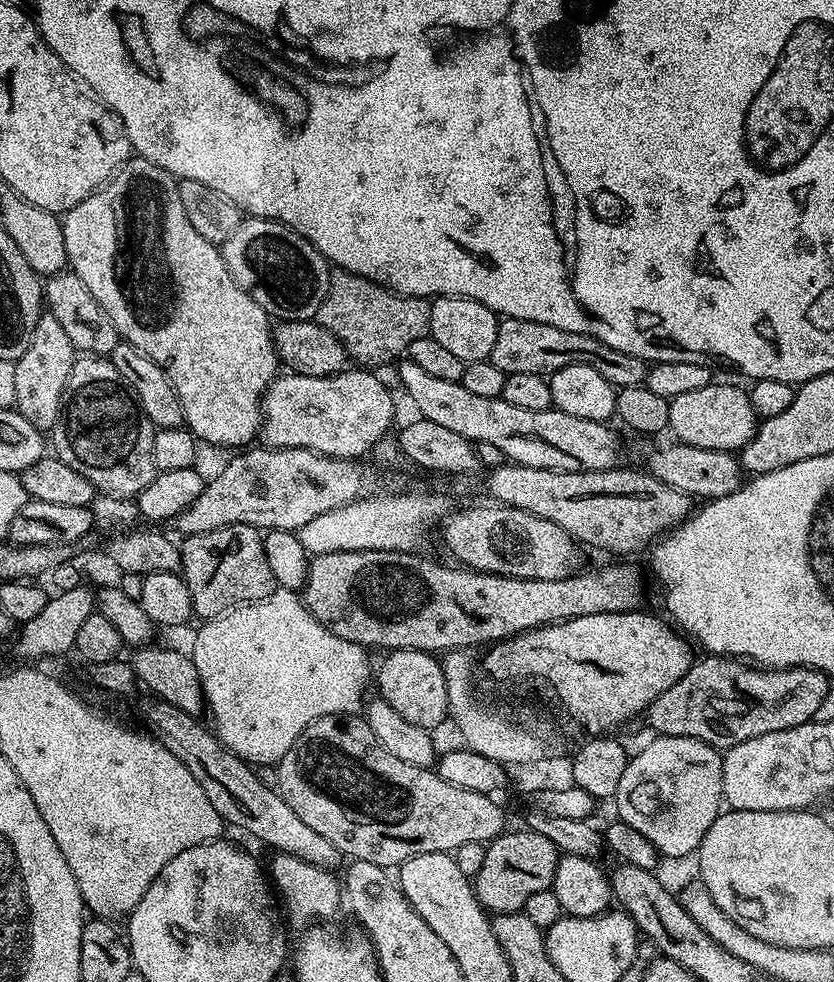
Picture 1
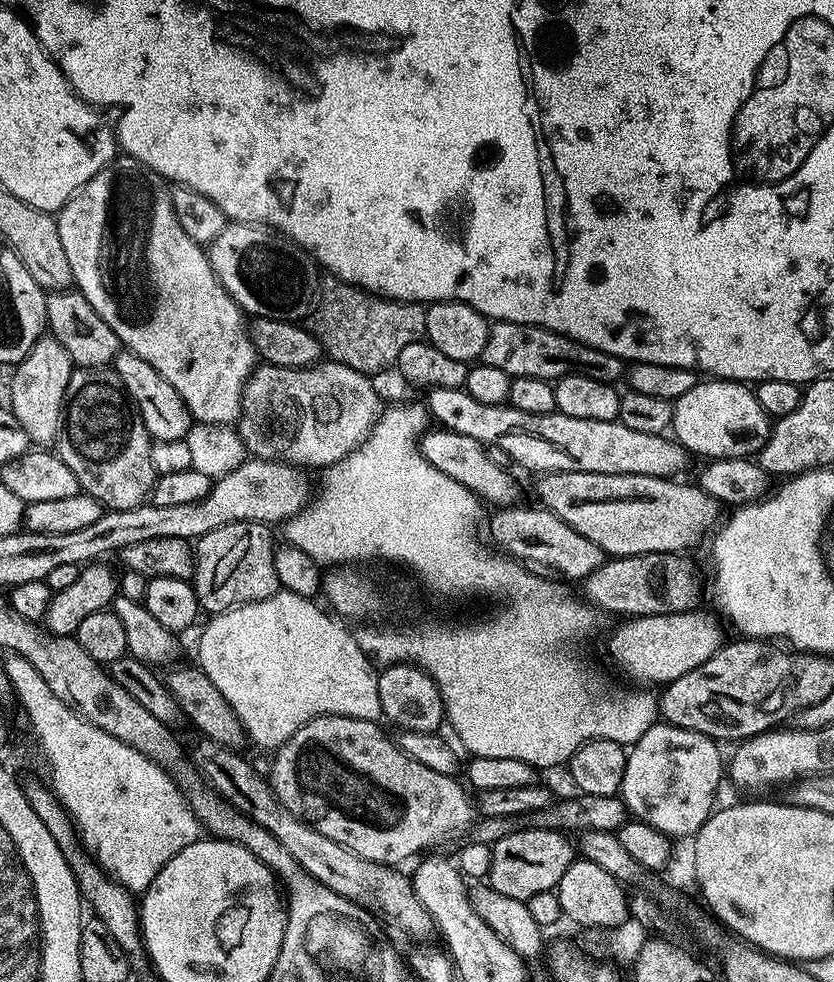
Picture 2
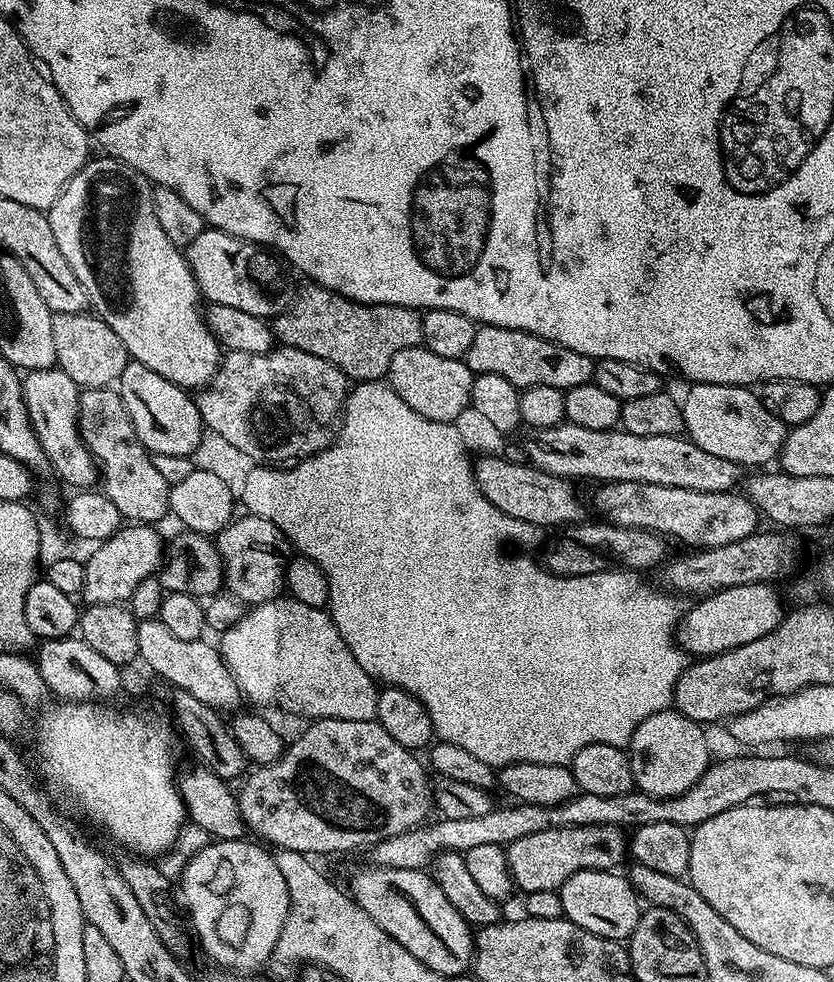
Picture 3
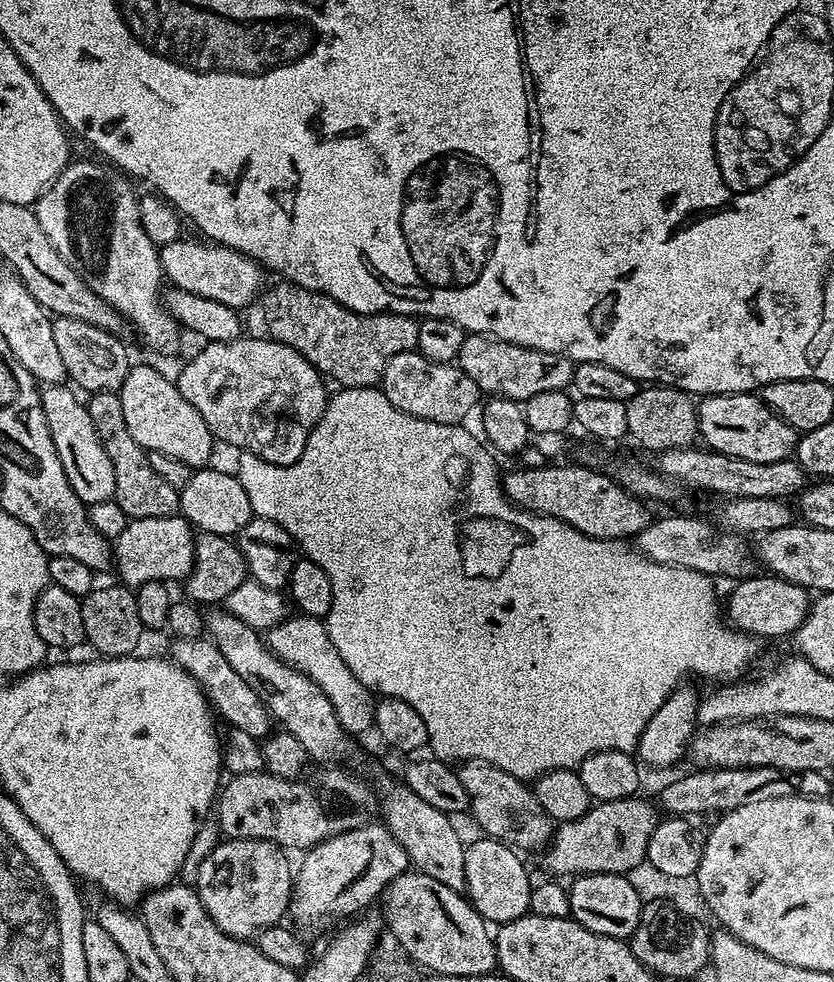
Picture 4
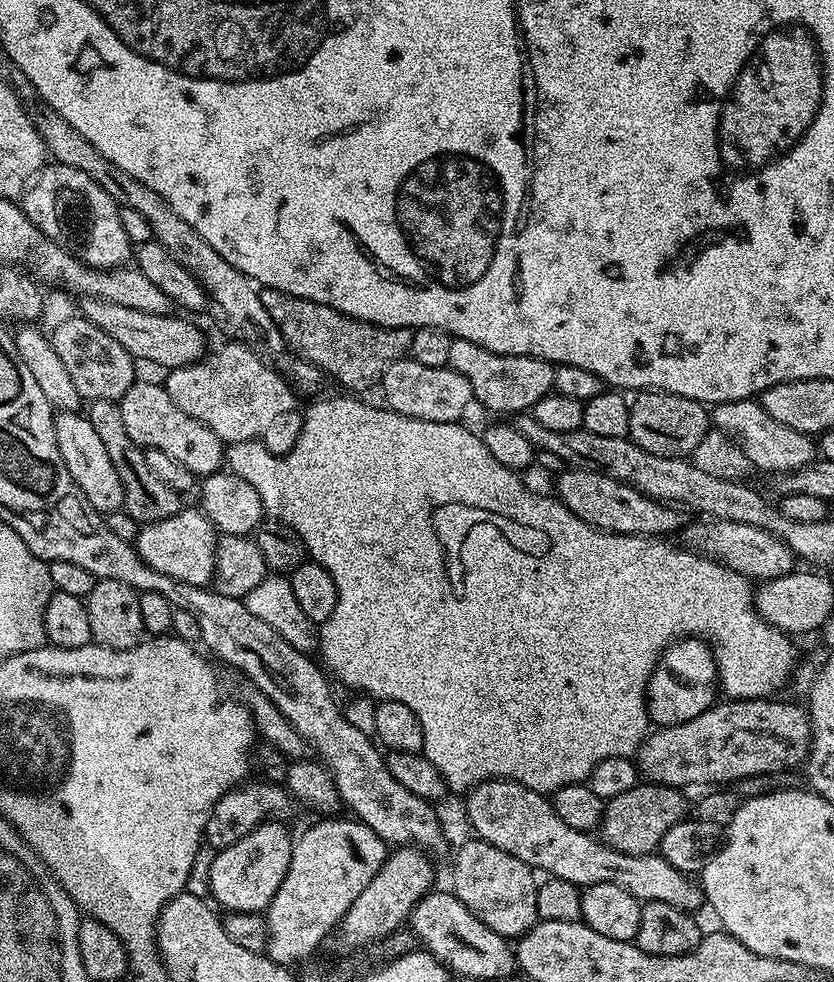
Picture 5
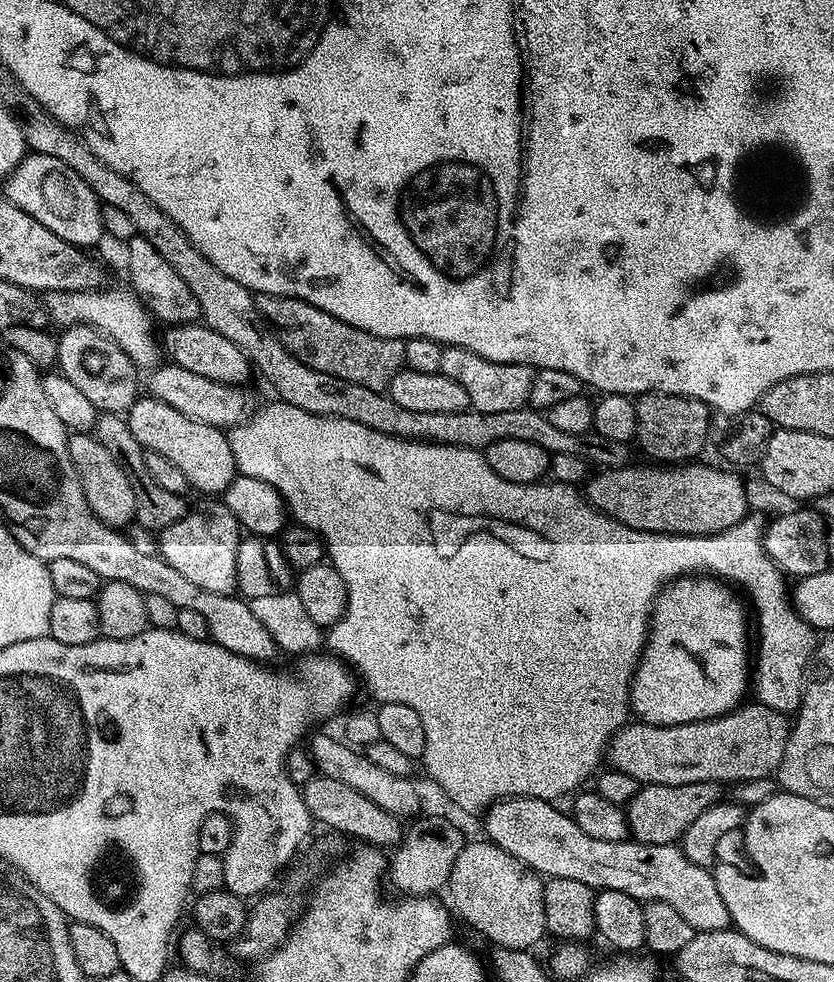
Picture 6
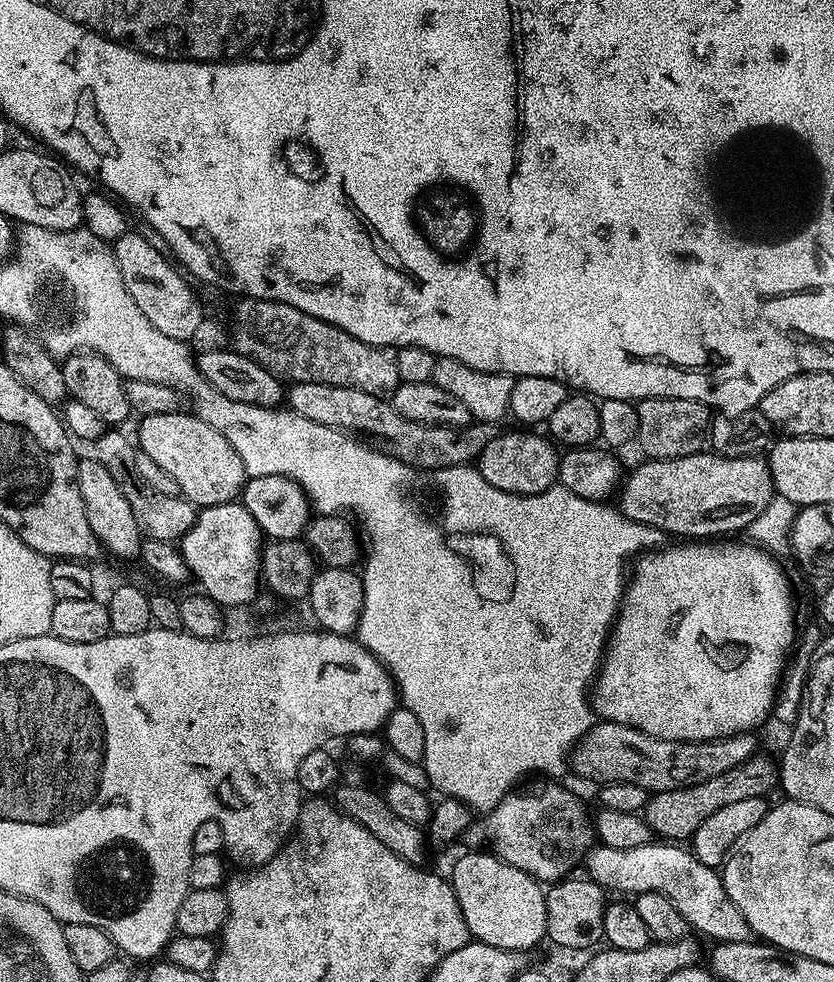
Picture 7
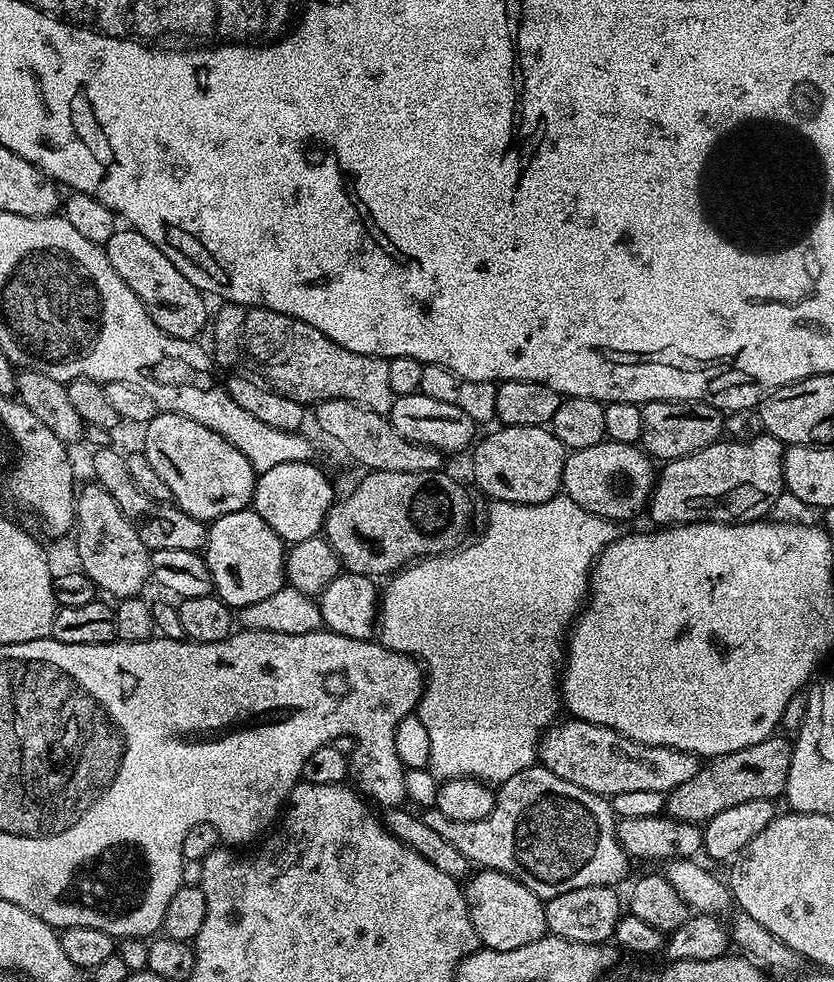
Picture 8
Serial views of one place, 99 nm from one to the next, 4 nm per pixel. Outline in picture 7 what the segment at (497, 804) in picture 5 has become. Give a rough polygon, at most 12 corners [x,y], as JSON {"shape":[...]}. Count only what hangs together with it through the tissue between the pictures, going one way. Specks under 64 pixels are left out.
{"shape":[[679,843],[593,846],[587,879],[657,892],[712,942],[753,939],[721,873]]}

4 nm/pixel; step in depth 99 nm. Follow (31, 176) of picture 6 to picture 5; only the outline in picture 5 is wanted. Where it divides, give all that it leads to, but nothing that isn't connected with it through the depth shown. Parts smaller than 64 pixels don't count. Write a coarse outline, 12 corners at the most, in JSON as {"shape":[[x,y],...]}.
{"shape":[[52,162],[23,193],[40,233],[91,268],[127,265],[121,205]]}

